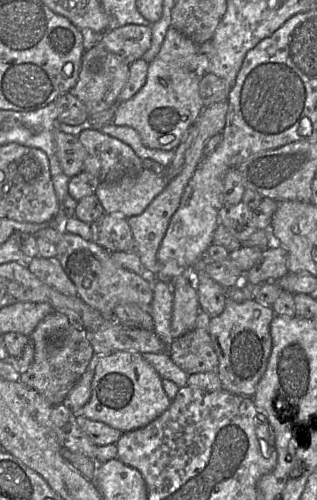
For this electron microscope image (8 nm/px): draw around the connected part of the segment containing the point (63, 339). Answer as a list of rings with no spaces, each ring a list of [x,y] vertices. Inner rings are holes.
[[[54,311],[41,320],[32,334],[34,347],[32,364],[22,370],[20,381],[37,391],[53,406],[64,402],[67,395],[95,359],[87,331],[67,315]]]

